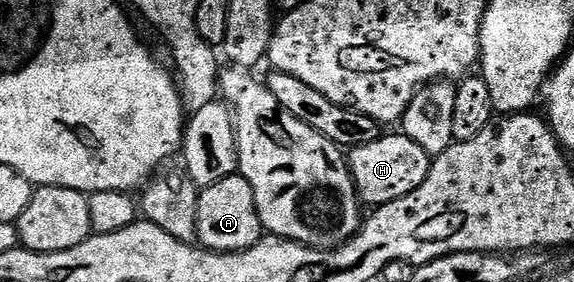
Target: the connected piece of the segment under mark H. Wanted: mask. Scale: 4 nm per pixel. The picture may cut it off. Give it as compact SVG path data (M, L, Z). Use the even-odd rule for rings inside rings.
M401 132L395 134L384 133L372 142L358 143L350 151L349 165L351 175L355 181L355 190L364 203L371 208L378 208L386 202L397 200L401 196L409 196L429 176L433 158L413 140L407 138Z

